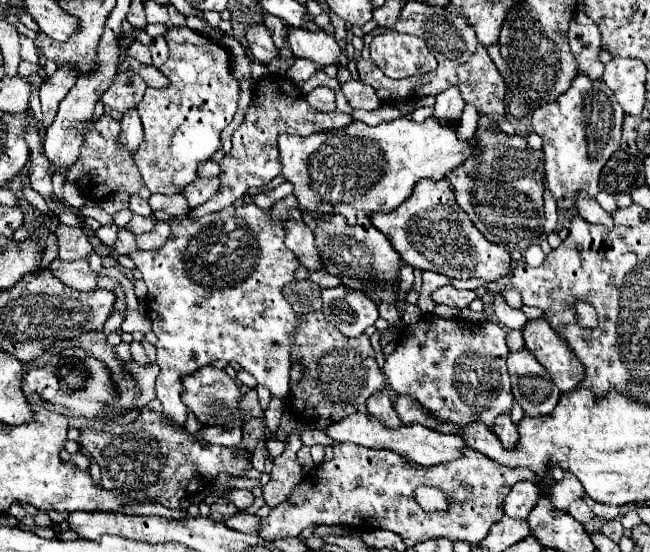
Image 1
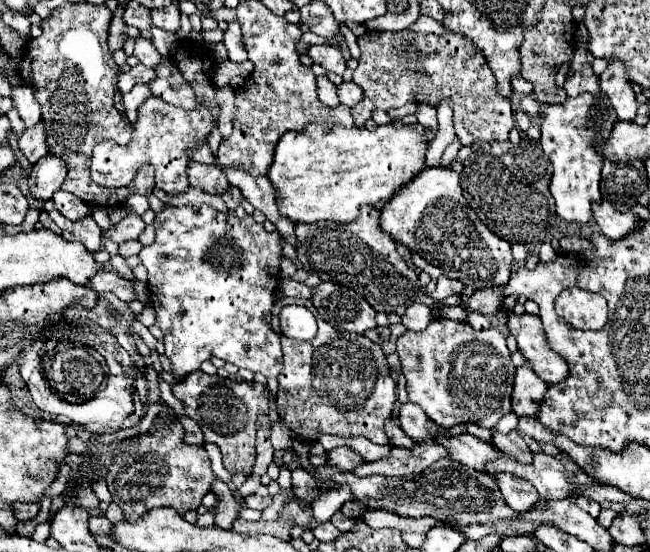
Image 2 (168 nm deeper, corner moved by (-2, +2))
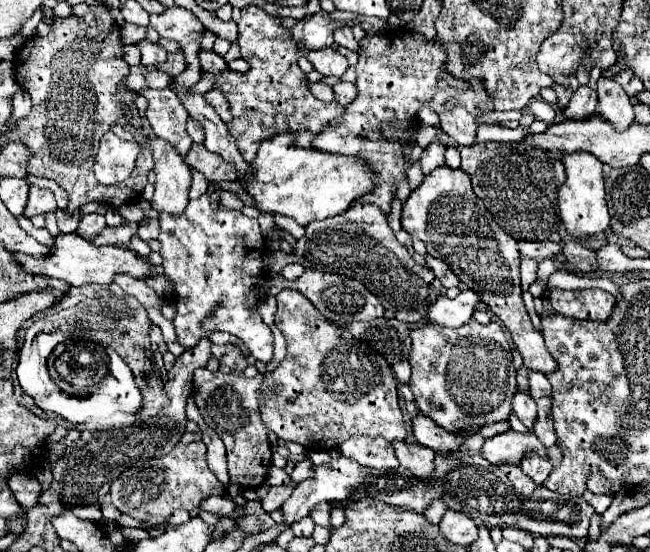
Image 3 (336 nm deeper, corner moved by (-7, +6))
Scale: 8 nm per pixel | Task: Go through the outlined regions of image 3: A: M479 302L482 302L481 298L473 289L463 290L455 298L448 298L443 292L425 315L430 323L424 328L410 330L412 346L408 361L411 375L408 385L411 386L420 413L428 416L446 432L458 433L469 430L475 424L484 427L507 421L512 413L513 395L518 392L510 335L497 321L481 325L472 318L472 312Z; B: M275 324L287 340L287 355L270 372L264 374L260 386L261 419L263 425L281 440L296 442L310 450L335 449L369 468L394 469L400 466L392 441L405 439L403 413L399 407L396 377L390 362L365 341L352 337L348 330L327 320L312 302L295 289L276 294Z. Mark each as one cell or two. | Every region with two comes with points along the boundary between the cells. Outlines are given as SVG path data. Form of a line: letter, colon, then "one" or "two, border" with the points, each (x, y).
A: two, border (471, 318), (456, 327), (430, 323)
B: two, border (391, 443), (382, 435), (353, 434), (337, 447)

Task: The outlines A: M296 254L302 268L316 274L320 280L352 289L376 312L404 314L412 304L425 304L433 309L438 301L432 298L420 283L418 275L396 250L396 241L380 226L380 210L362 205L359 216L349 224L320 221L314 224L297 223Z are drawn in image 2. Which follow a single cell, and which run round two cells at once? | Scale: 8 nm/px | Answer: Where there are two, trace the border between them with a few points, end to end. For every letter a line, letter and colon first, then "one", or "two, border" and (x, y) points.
A: one

